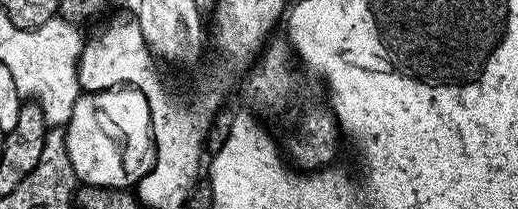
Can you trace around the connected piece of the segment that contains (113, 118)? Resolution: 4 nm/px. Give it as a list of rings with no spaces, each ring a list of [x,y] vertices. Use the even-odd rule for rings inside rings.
[[[115,86],[82,93],[75,100],[64,132],[67,154],[71,156],[71,168],[75,168],[78,183],[133,188],[149,171],[155,139],[149,115],[149,101],[141,90],[134,90],[132,86]]]

